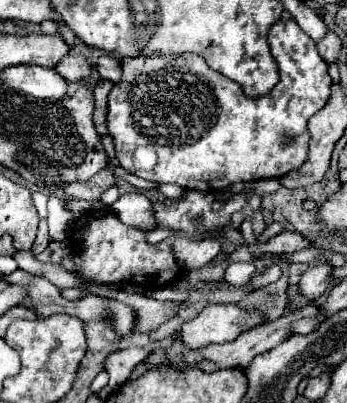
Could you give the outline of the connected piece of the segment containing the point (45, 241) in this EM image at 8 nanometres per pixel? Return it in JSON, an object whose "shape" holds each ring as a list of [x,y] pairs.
{"shape":[[[40,219],[38,225],[38,233],[35,239],[34,245],[31,249],[35,254],[43,252],[51,242],[51,238],[49,235],[49,228],[46,219]]]}

